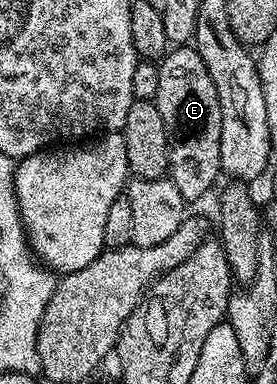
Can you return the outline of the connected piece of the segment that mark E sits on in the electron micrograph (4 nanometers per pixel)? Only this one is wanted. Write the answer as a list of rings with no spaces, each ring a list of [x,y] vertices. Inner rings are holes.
[[[173,46],[161,57],[159,70],[159,94],[155,101],[159,114],[163,114],[163,126],[169,135],[168,179],[179,186],[186,202],[201,200],[213,188],[217,176],[222,175],[219,158],[219,134],[221,133],[221,107],[215,82],[203,66],[196,47]]]

